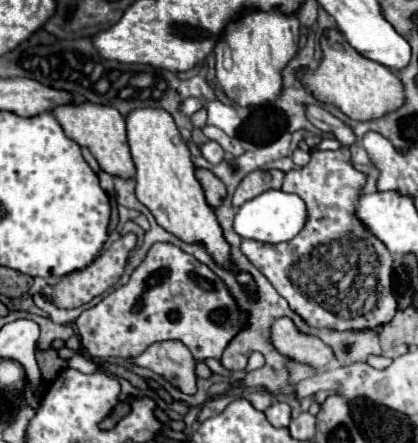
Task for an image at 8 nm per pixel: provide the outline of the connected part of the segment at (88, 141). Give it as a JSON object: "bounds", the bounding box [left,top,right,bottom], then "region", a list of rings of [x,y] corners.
{"bounds":[53,101,135,177],"region":[[[89,101],[83,103],[67,103],[57,105],[53,111],[55,119],[63,127],[65,135],[79,143],[81,147],[89,147],[97,163],[103,171],[115,175],[115,177],[133,177],[135,165],[131,161],[131,153],[127,149],[127,135],[125,135],[125,119],[117,109],[111,109],[109,105],[95,105]]]}

